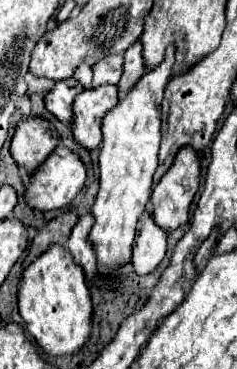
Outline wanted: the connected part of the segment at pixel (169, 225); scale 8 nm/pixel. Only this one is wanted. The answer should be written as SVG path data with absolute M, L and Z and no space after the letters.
M181 149L173 161L173 165L169 167L169 171L159 179L159 183L153 187L151 191L151 215L155 219L155 223L163 229L163 231L173 231L181 225L187 223L189 219L189 209L191 209L191 201L199 189L199 155L191 153L191 149Z

